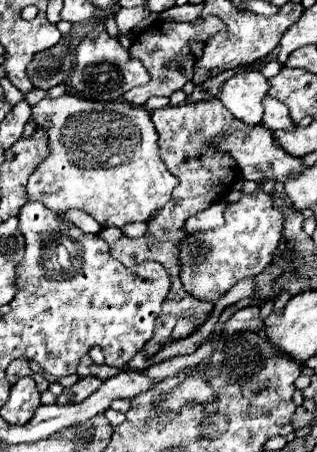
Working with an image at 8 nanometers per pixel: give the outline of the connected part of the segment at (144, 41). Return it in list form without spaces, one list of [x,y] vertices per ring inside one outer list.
[[[206,17],[206,19],[198,19],[194,23],[174,23],[174,21],[154,21],[144,33],[140,33],[132,47],[130,47],[130,57],[142,61],[142,65],[146,67],[148,75],[150,75],[150,83],[142,85],[142,87],[134,87],[128,93],[124,93],[124,101],[136,107],[142,107],[148,97],[152,95],[172,95],[174,91],[182,89],[184,83],[188,83],[194,75],[192,67],[194,67],[194,55],[188,49],[188,39],[198,39],[198,41],[208,41],[214,33],[218,33],[222,29],[222,21],[218,17]]]

